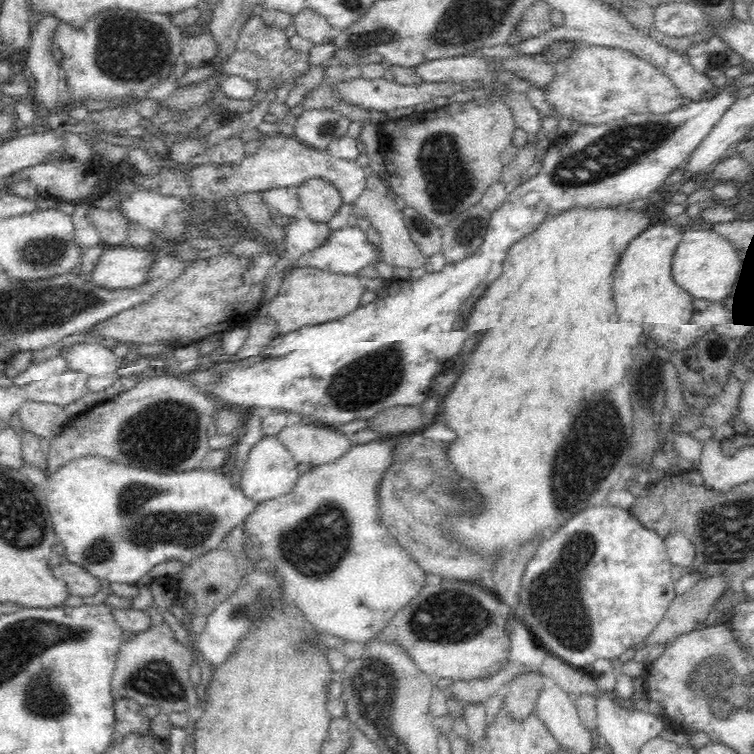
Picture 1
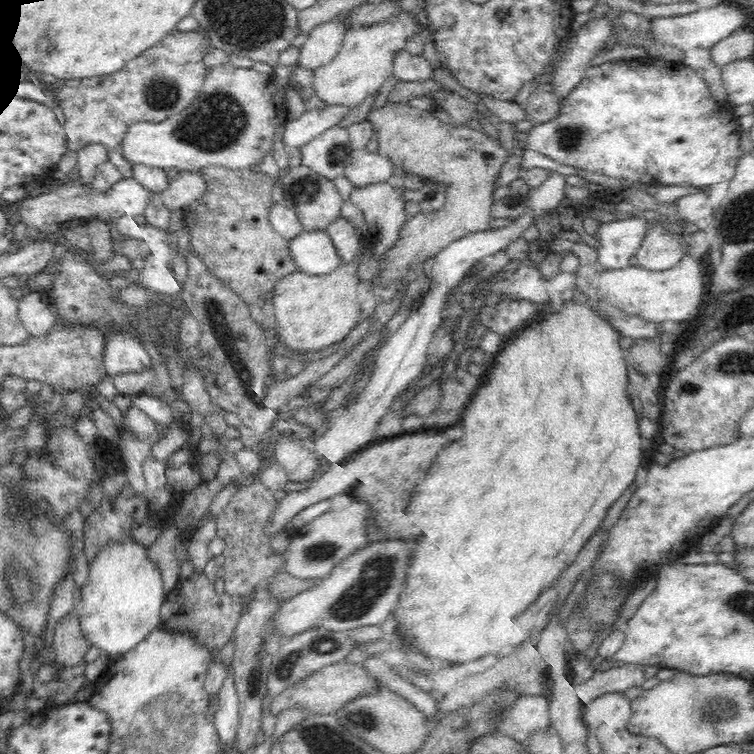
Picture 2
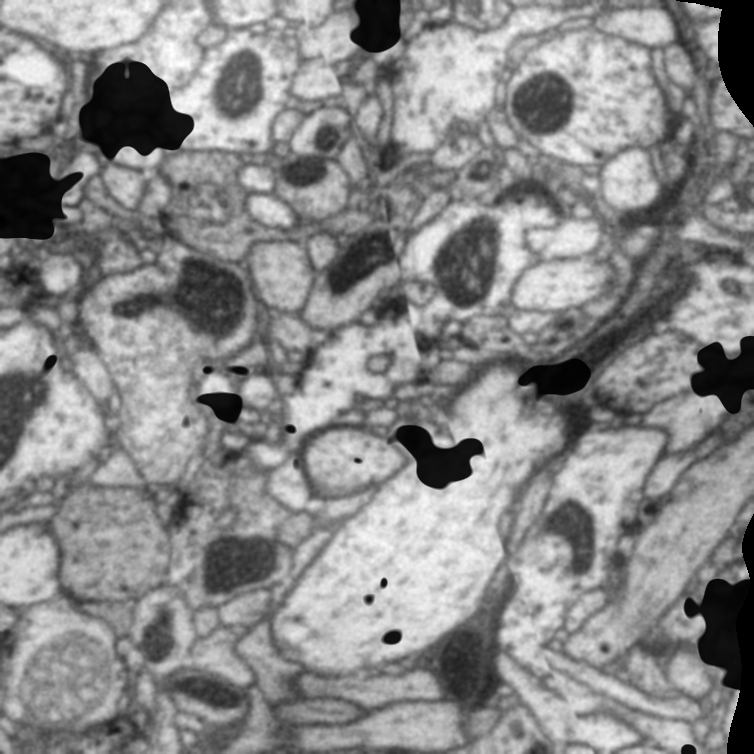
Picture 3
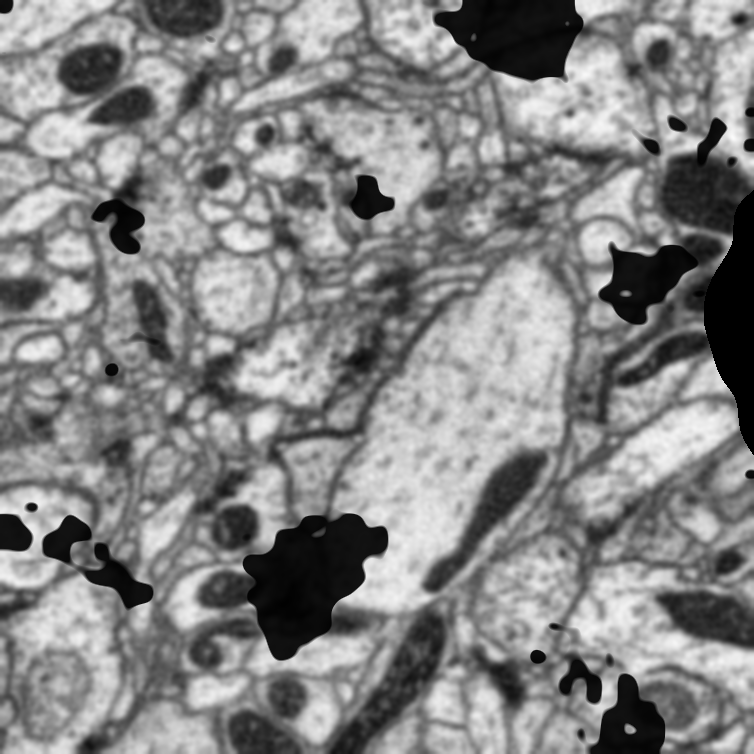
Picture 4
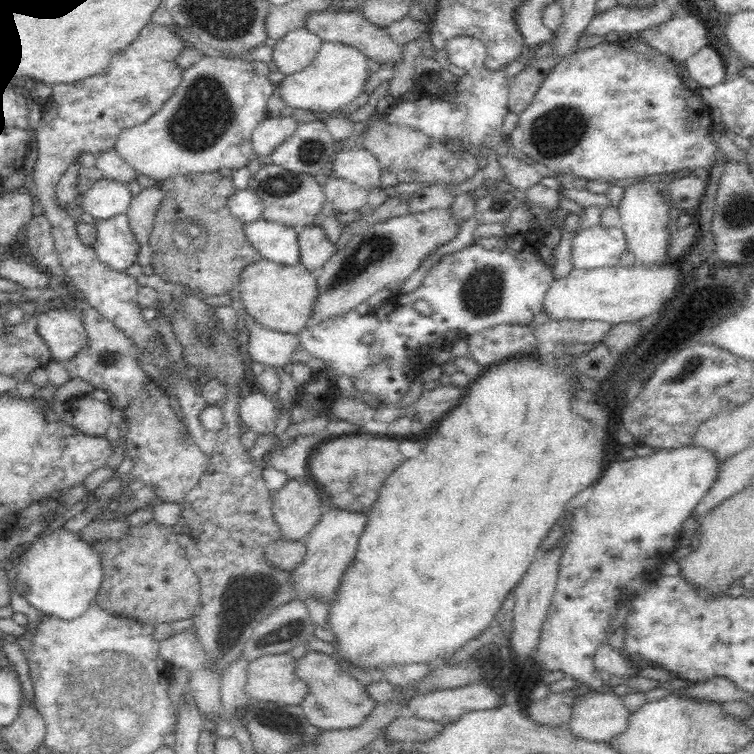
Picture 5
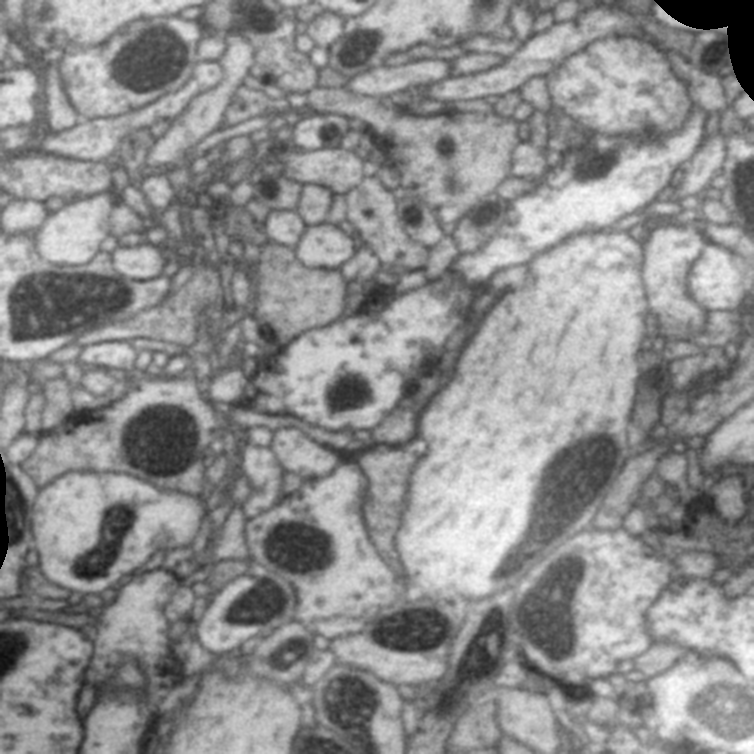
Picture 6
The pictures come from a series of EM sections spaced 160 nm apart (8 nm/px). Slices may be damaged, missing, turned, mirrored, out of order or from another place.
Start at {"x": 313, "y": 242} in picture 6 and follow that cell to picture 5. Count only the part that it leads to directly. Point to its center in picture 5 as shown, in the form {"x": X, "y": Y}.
{"x": 276, "y": 243}

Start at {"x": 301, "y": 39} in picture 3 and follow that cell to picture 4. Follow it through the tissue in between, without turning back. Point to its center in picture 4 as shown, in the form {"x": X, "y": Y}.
{"x": 259, "y": 26}

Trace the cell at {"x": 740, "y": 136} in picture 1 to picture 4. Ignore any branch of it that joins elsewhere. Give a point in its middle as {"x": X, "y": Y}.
{"x": 615, "y": 199}

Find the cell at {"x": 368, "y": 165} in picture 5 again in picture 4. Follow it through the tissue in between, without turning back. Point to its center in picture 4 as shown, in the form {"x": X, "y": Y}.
{"x": 287, "y": 159}

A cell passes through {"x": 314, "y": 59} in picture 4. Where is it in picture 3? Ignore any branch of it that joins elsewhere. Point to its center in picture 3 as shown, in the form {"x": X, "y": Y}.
{"x": 341, "y": 37}

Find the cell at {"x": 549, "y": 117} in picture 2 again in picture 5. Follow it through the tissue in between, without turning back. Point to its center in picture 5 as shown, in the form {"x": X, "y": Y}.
{"x": 522, "y": 93}

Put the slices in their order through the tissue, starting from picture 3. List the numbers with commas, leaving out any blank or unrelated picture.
3, 5, 2, 4, 6, 1

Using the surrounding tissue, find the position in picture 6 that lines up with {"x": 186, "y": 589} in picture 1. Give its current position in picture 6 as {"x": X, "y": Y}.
{"x": 177, "y": 593}

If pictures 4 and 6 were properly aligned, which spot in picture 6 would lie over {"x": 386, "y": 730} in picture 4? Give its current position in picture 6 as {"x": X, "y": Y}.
{"x": 441, "y": 738}

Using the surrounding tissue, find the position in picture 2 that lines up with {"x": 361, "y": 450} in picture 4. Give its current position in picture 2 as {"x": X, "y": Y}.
{"x": 457, "y": 447}

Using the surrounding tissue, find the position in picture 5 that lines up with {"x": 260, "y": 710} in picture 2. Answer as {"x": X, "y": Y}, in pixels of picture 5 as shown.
{"x": 230, "y": 689}

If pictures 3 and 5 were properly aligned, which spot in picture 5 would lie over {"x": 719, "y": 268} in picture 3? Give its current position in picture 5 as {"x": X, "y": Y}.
{"x": 727, "y": 286}

